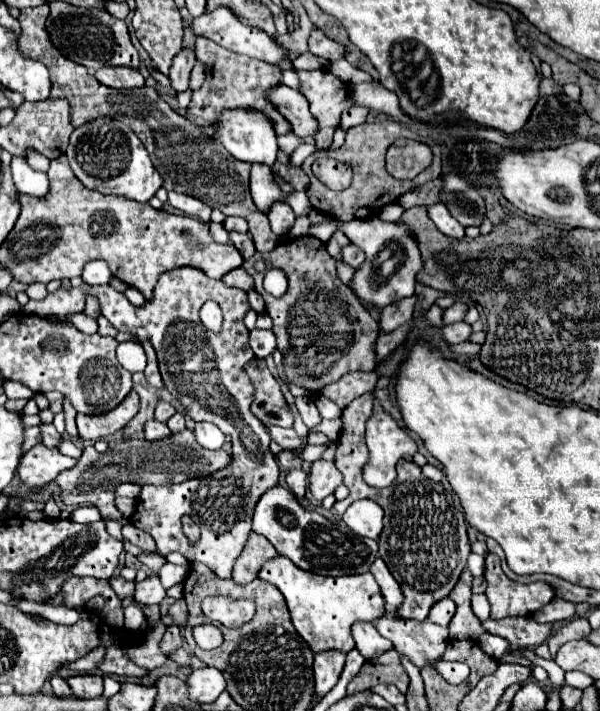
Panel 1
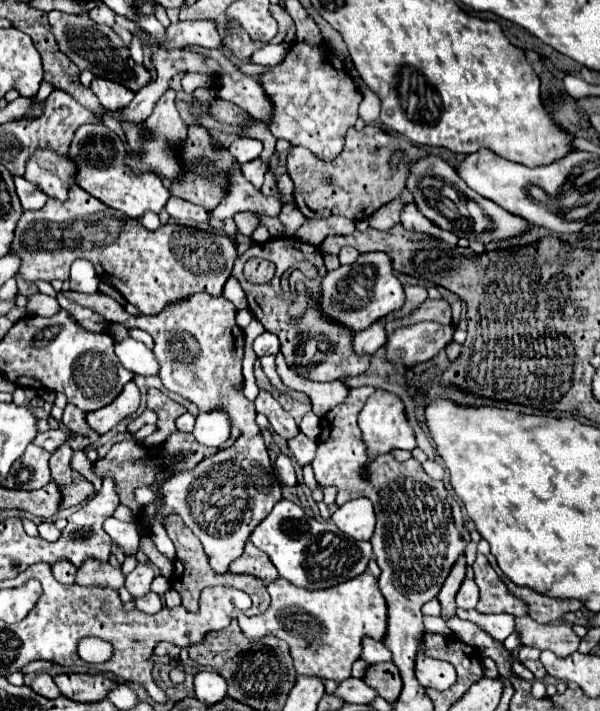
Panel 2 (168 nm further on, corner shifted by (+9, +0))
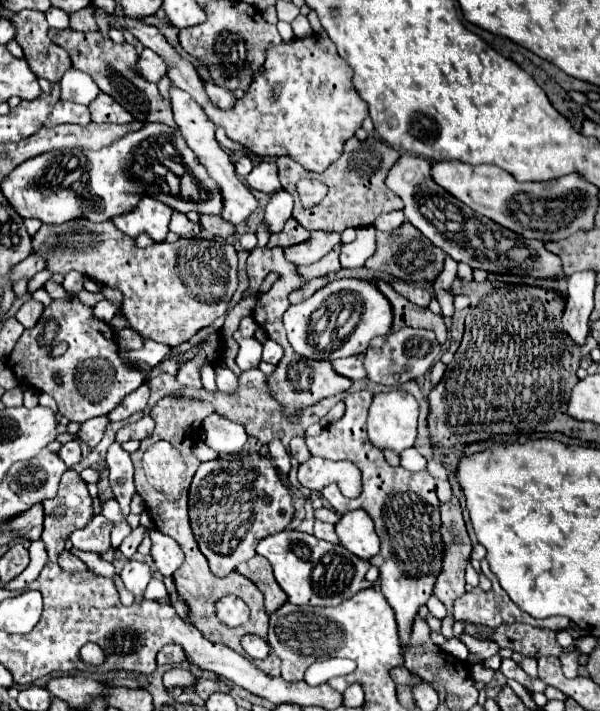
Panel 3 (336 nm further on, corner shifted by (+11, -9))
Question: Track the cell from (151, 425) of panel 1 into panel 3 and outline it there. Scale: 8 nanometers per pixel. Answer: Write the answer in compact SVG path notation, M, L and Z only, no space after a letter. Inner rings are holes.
M144 416L142 420L120 428L118 434L116 434L116 442L118 442L118 444L124 444L124 442L128 442L128 440L144 440L144 438L148 438L152 432L154 432L154 422L152 422L150 416Z

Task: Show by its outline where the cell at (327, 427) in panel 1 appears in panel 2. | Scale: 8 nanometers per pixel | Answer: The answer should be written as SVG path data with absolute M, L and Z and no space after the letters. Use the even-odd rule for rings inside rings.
M300 433L300 435L294 437L294 439L290 439L290 441L288 441L288 447L290 447L290 451L294 453L294 457L298 459L298 465L300 465L300 467L312 463L314 457L316 457L316 443L310 441L304 433Z

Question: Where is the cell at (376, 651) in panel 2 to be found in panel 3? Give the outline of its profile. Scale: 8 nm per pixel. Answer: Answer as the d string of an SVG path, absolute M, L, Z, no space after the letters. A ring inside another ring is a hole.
M404 666L392 668L392 670L390 670L390 676L392 676L392 680L394 680L396 684L408 684L408 686L416 686L416 684L420 682L420 678L418 678L418 676L414 676L414 674L410 674L408 670L404 670Z

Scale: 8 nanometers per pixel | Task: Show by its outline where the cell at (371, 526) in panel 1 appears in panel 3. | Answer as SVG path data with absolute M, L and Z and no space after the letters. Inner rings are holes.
M354 510L340 516L336 524L336 534L344 548L364 560L370 560L380 550L380 540L374 532L374 522L364 510Z

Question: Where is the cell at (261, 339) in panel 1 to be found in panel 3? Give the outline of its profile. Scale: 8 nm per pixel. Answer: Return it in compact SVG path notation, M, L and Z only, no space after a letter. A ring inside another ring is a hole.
M266 340L264 342L264 352L262 352L262 360L264 362L270 362L270 364L278 364L278 360L282 358L282 348L272 342L272 340Z

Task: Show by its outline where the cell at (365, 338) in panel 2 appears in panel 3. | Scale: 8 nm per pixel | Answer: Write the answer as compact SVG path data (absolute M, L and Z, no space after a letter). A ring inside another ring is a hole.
M364 354L352 356L352 358L338 358L334 364L334 370L350 380L360 380L366 378L364 374Z

